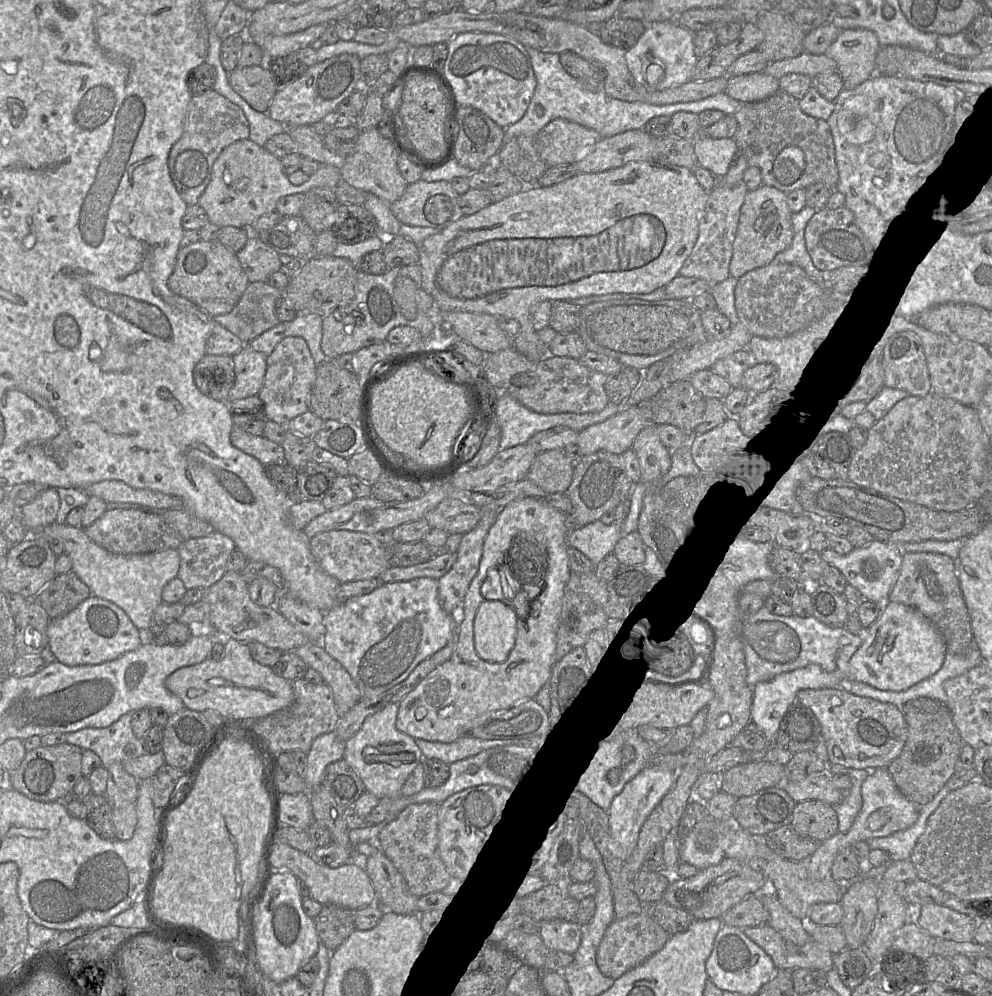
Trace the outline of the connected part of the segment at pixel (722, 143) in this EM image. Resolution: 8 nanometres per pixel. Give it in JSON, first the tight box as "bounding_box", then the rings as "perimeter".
{"bounding_box":[693,136,738,179],"perimeter":[[[696,136],[693,139],[693,147],[698,164],[718,179],[728,172],[738,152],[738,145],[734,138]]]}

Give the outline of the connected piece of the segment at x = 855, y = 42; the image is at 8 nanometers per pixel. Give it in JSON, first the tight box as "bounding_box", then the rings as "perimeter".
{"bounding_box":[826,29,880,90],"perimeter":[[[846,29],[839,32],[826,55],[836,61],[843,89],[852,90],[874,76],[880,49],[876,34],[868,29]]]}

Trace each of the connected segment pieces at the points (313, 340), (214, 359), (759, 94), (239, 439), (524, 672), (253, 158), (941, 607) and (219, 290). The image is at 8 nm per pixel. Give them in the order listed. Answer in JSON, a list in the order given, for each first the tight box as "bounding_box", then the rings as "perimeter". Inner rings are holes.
[{"bounding_box":[285,313,327,366],"perimeter":[[[299,313],[290,322],[285,322],[285,337],[303,338],[318,366],[327,360],[321,348],[323,317],[313,313]]]},{"bounding_box":[193,355,234,395],"perimeter":[[[209,355],[196,364],[193,370],[196,386],[205,395],[221,386],[224,380],[234,382],[234,362],[228,355]]]},{"bounding_box":[724,71,778,104],"perimeter":[[[762,71],[739,76],[728,76],[728,83],[724,93],[746,104],[764,100],[778,90],[778,80]]]},{"bounding_box":[230,427,286,466],"perimeter":[[[234,427],[230,439],[233,446],[255,457],[263,466],[286,464],[282,445],[264,436],[255,436]]]},{"bounding_box":[397,497,571,743],"perimeter":[[[532,497],[518,499],[499,511],[485,538],[479,571],[473,578],[461,608],[454,618],[458,625],[456,648],[448,661],[429,673],[416,689],[399,703],[397,730],[414,739],[451,743],[467,735],[489,714],[510,708],[521,701],[534,699],[539,690],[548,683],[556,663],[557,632],[563,610],[565,587],[571,577],[567,542],[569,532],[568,516],[542,499]],[[488,600],[502,601],[515,612],[517,603],[521,603],[526,609],[526,618],[518,617],[517,620],[515,645],[508,658],[501,663],[482,659],[474,645],[474,620],[479,606]]]},{"bounding_box":[197,139,341,229],"perimeter":[[[243,139],[224,148],[217,157],[212,167],[211,180],[197,204],[206,211],[209,221],[215,225],[250,229],[259,217],[275,211],[280,198],[305,194],[313,188],[335,189],[341,181],[341,169],[321,164],[318,171],[309,176],[306,182],[295,186],[283,171],[281,159],[252,140]]]},{"bounding_box":[888,552,972,654],"perimeter":[[[926,552],[903,554],[901,572],[888,600],[920,611],[940,632],[948,653],[965,654],[972,647],[971,619],[957,577],[956,561],[948,555]]]},{"bounding_box":[168,240,249,316],"perimeter":[[[199,240],[180,248],[174,270],[168,279],[168,285],[174,293],[194,302],[211,316],[229,313],[249,283],[236,253],[218,240]]]}]

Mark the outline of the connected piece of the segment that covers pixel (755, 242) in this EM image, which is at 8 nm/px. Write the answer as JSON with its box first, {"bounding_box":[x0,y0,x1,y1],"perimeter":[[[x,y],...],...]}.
{"bounding_box":[730,184,794,278],"perimeter":[[[765,184],[755,190],[748,190],[740,209],[730,261],[730,276],[740,278],[749,271],[766,266],[777,254],[786,250],[794,237],[792,215],[787,194],[783,191]]]}

